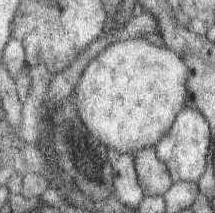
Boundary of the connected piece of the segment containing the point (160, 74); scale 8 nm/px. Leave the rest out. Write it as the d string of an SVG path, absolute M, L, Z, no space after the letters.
M145 37L128 39L104 51L81 78L75 94L78 97L81 115L97 140L114 151L136 155L142 149L157 147L170 134L178 117L188 108L192 96L193 71L179 52L167 44L158 46Z

